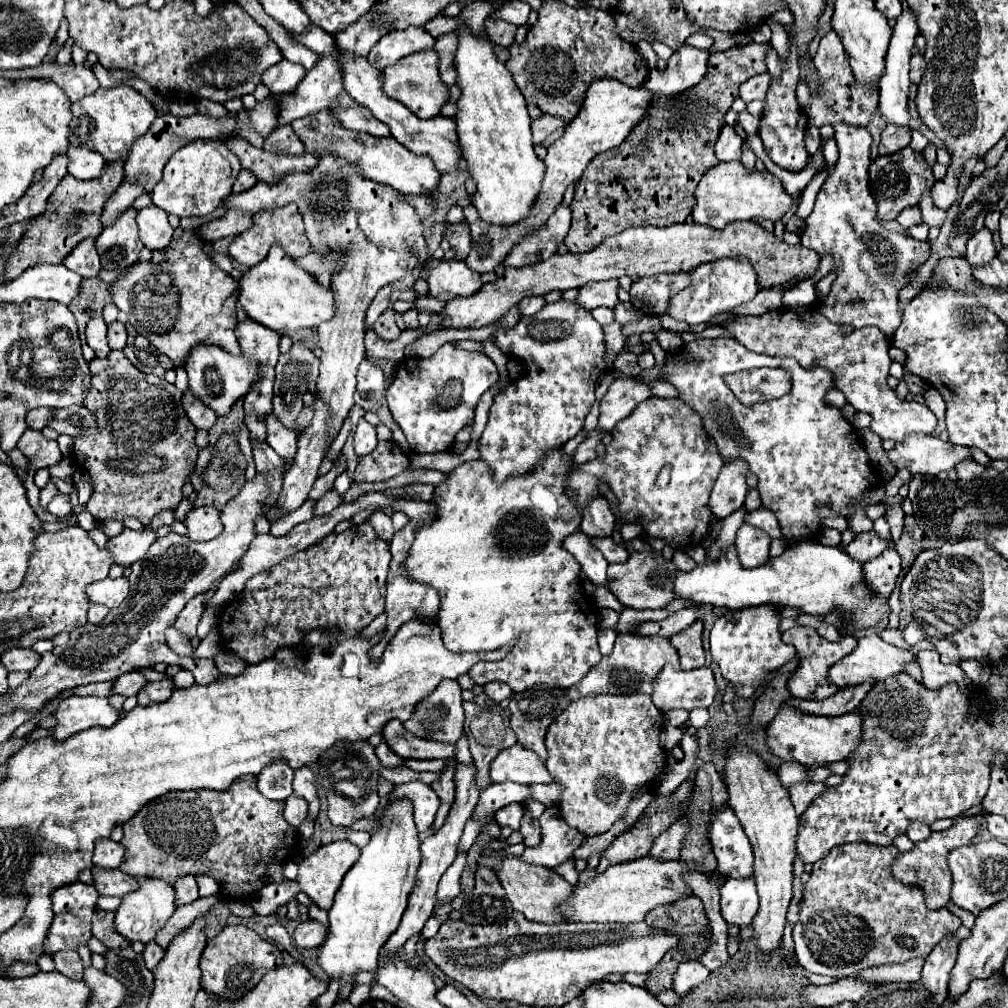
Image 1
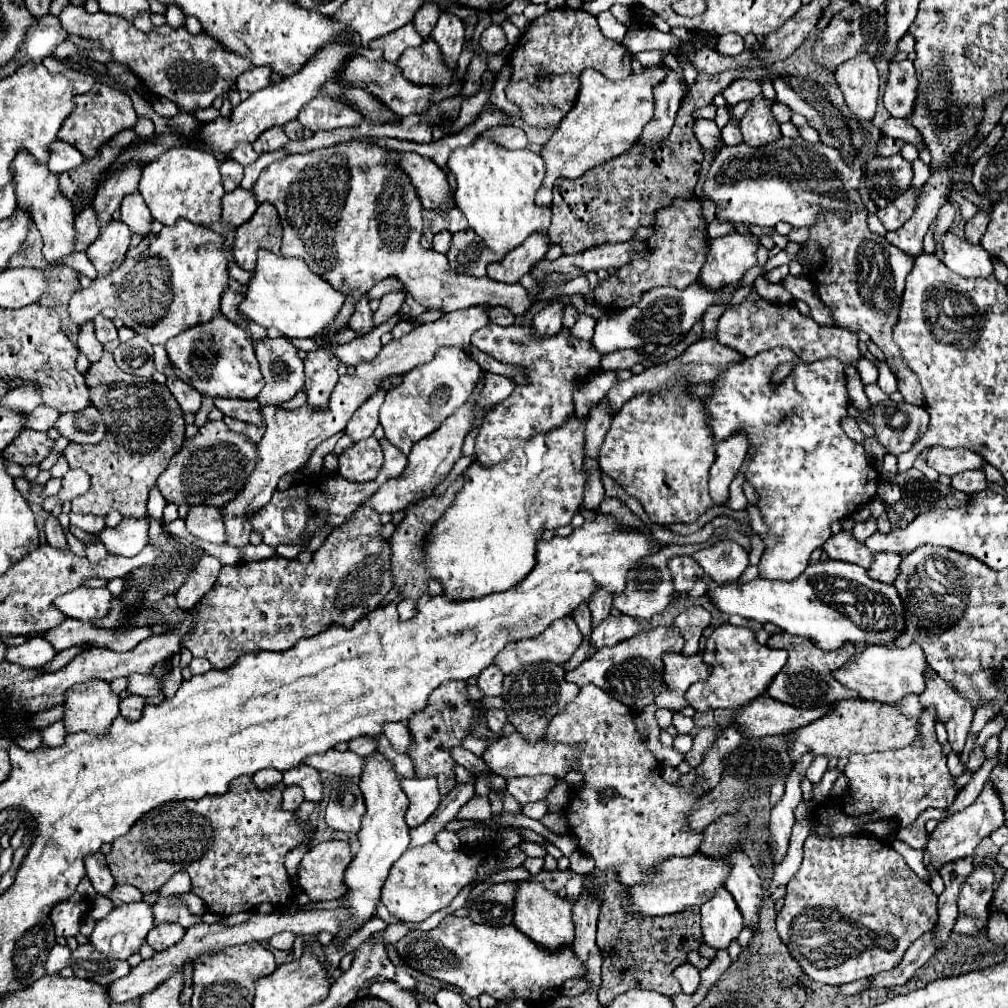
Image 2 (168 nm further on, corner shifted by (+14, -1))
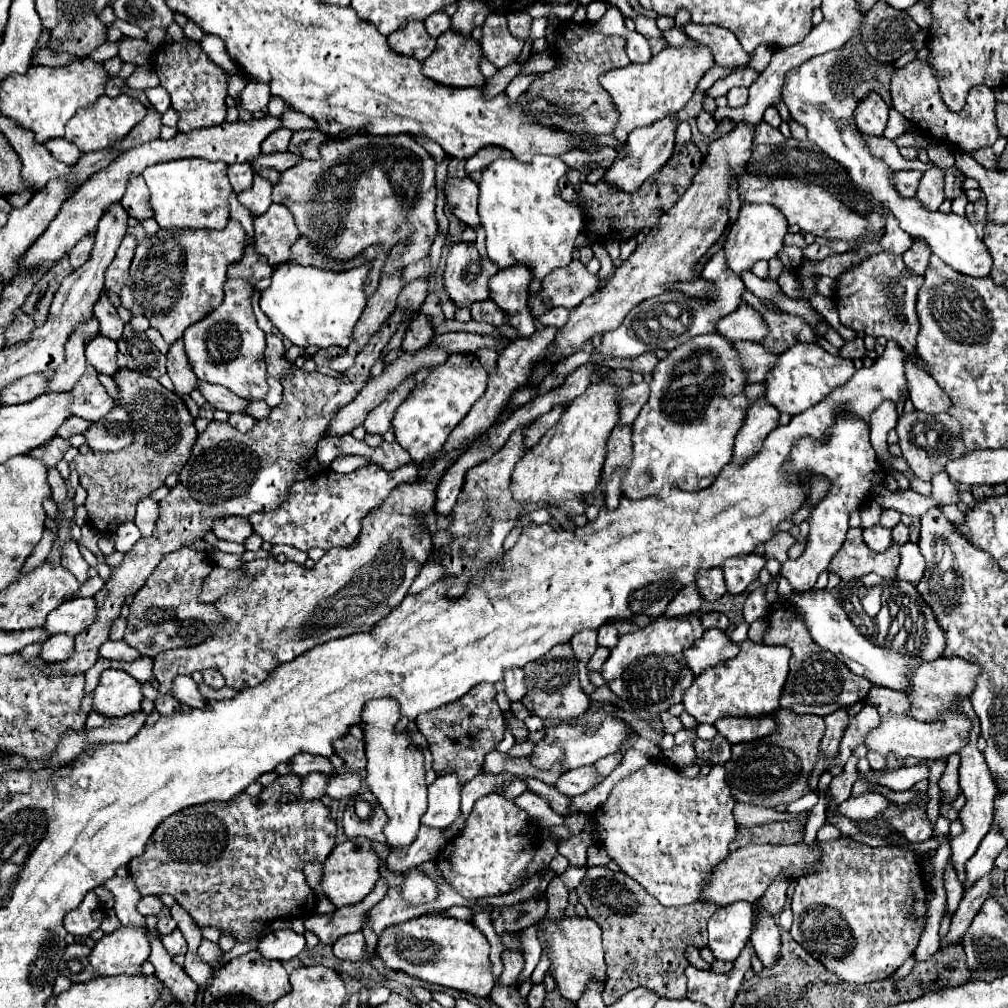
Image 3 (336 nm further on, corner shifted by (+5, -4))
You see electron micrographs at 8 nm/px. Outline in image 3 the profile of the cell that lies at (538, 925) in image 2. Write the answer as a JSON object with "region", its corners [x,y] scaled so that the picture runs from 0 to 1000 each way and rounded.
{"region":[[[570,908],[570,910],[559,910],[557,914],[551,914],[551,916],[539,916],[535,922],[535,932],[543,932],[543,936],[545,936],[549,969],[561,991],[574,993],[578,983],[582,981],[584,973],[600,975],[602,955],[598,949],[596,922],[588,912],[584,912],[584,910],[576,912]]]}

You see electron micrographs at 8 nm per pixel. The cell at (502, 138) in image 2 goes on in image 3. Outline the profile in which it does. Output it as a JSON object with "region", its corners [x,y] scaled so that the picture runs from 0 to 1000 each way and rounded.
{"region":[[[479,146],[479,148],[473,150],[469,156],[463,158],[461,170],[463,170],[463,172],[479,170],[479,166],[487,164],[491,158],[497,158],[497,156],[509,156],[509,152],[507,152],[507,150],[501,150],[501,148],[497,148],[497,146]]]}

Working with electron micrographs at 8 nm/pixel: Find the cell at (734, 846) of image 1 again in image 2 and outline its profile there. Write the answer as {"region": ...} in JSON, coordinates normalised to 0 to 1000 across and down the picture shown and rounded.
{"region":[[[728,843],[720,847],[718,853],[724,857],[724,869],[720,871],[718,881],[728,889],[738,909],[738,917],[746,917],[750,921],[752,901],[758,891],[756,873],[744,855],[744,849],[738,843]]]}

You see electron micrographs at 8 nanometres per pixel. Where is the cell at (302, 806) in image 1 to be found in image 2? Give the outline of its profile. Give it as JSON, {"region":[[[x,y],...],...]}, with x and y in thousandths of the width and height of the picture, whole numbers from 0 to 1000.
{"region":[[[286,780],[286,782],[282,784],[280,804],[284,804],[284,806],[294,806],[300,796],[302,796],[302,790],[300,790],[300,784],[298,784],[296,780]]]}

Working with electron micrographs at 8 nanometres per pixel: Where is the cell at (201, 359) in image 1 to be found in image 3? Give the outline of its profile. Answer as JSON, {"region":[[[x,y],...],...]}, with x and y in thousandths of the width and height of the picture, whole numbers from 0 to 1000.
{"region":[[[225,275],[221,289],[221,301],[197,320],[186,324],[186,328],[182,330],[188,360],[193,372],[205,380],[221,382],[241,396],[261,396],[267,386],[263,378],[265,368],[261,354],[263,330],[257,326],[251,313],[251,285],[243,277]]]}

